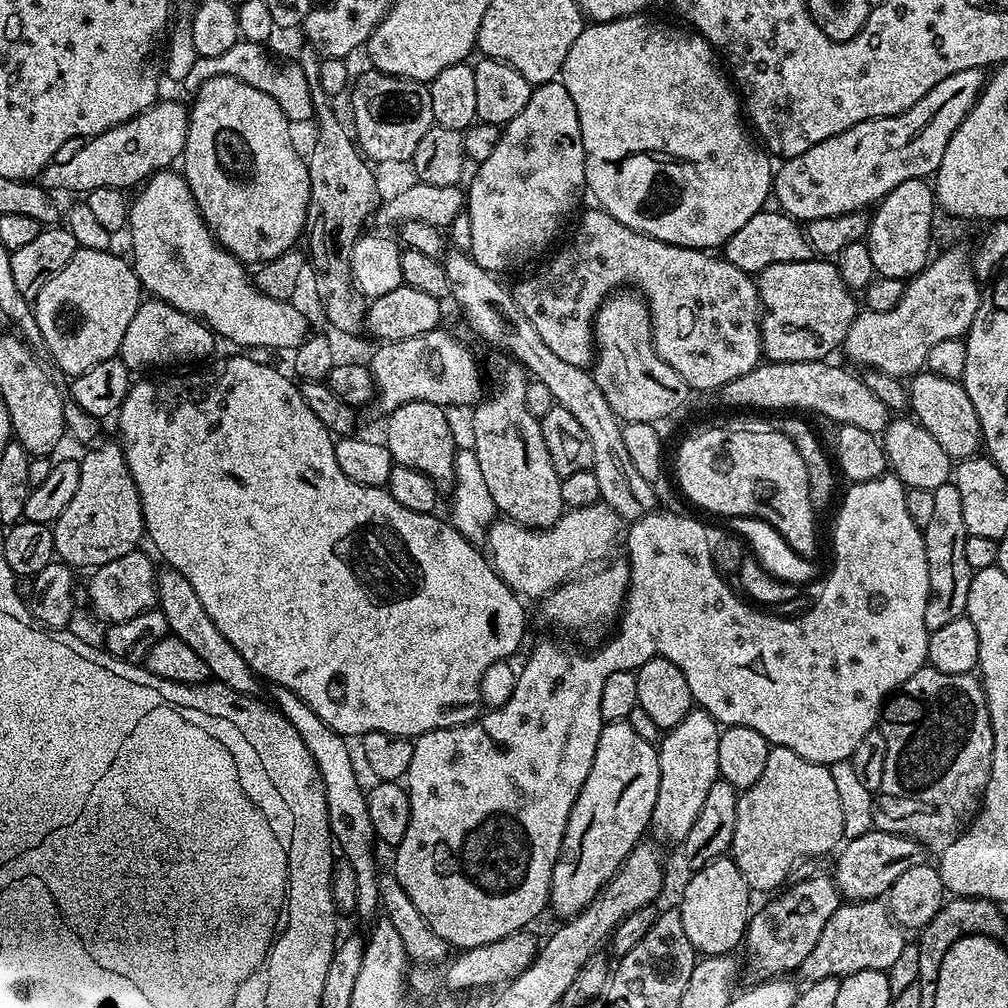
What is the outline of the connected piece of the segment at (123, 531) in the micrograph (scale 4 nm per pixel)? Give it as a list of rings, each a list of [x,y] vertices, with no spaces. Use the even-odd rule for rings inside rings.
[[[115,439],[112,440],[106,441],[105,444],[97,443],[92,446],[97,446],[97,448],[92,448],[85,456],[79,457],[78,491],[74,493],[74,498],[70,498],[70,506],[66,506],[66,510],[62,510],[56,523],[51,525],[56,556],[73,570],[79,570],[79,568],[95,570],[102,567],[103,564],[114,562],[122,558],[122,554],[137,551],[141,547],[140,539],[143,541],[146,536],[142,502],[134,486],[134,478],[128,469],[123,447]]]

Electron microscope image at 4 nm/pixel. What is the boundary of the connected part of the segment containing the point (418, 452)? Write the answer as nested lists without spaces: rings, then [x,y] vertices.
[[[406,402],[387,417],[386,443],[393,461],[402,466],[410,466],[410,470],[422,470],[422,474],[426,474],[426,478],[433,480],[437,486],[451,485],[454,478],[454,458],[458,441],[452,437],[448,415],[437,404]]]

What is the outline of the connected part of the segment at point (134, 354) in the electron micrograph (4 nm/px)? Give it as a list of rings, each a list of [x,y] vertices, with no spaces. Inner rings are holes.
[[[148,298],[138,306],[130,326],[126,326],[126,338],[122,338],[118,358],[130,370],[164,368],[167,364],[188,364],[191,360],[207,361],[216,344],[217,337],[203,320],[158,299]]]

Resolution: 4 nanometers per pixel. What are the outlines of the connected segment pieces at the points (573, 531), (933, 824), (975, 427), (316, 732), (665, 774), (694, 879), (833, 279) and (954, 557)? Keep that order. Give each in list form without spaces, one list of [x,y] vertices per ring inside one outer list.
[[[601,502],[599,504],[591,504],[585,508],[574,508],[565,511],[564,515],[561,516],[558,522],[554,522],[554,526],[547,530],[542,528],[527,528],[521,524],[516,524],[513,520],[507,518],[497,518],[488,525],[488,531],[486,533],[486,555],[492,565],[493,570],[499,574],[504,581],[512,587],[512,591],[519,594],[521,597],[527,598],[527,596],[536,596],[535,598],[543,598],[552,592],[556,588],[560,587],[562,584],[567,584],[569,580],[573,579],[577,574],[583,573],[584,568],[588,564],[588,560],[600,560],[603,561],[605,558],[603,556],[608,556],[612,552],[612,547],[616,544],[616,535],[620,532],[620,527],[622,527],[622,521],[619,516],[616,515],[616,511],[609,508],[607,504]]]
[[[925,666],[919,668],[898,691],[889,696],[878,721],[878,730],[886,738],[886,770],[882,770],[882,786],[876,801],[875,827],[882,832],[893,832],[899,836],[909,836],[917,840],[929,853],[939,854],[958,839],[968,825],[976,818],[984,798],[984,791],[990,778],[990,766],[994,758],[994,730],[990,726],[990,710],[984,697],[984,685],[972,672],[966,674],[942,674],[936,668]]]
[[[927,370],[915,373],[910,380],[910,412],[917,424],[934,434],[953,461],[962,461],[981,451],[982,422],[978,422],[978,410],[974,410],[974,402],[970,402],[970,394],[966,394],[961,381],[942,378]]]
[[[275,686],[271,691],[276,711],[288,719],[294,730],[298,730],[298,738],[302,738],[306,750],[310,750],[310,758],[314,758],[316,774],[322,778],[322,786],[326,790],[328,828],[332,831],[332,839],[339,855],[346,862],[350,862],[354,869],[354,878],[358,881],[358,906],[355,915],[371,921],[380,908],[382,872],[381,869],[376,869],[376,831],[374,826],[370,826],[370,810],[366,810],[366,788],[365,785],[360,785],[360,780],[356,777],[356,764],[352,761],[351,750],[348,749],[349,741],[330,726],[326,726],[326,722],[322,722],[322,718],[318,718],[318,714],[314,714],[314,710],[310,710],[310,706],[306,706],[306,702],[302,702],[302,698],[294,694],[294,690],[286,690],[286,686]]]
[[[696,706],[686,714],[686,718],[682,718],[682,722],[678,722],[678,726],[669,728],[663,733],[658,744],[658,770],[660,771],[658,798],[654,802],[650,825],[651,831],[653,833],[656,831],[655,839],[657,841],[676,840],[676,842],[682,842],[686,838],[686,834],[690,834],[690,826],[694,826],[698,813],[702,811],[702,801],[720,774],[718,770],[718,738],[721,731],[721,725],[712,719],[712,715]]]
[[[731,858],[710,862],[695,869],[691,875],[684,888],[684,897],[678,905],[686,938],[690,938],[697,953],[705,957],[735,953],[744,943],[744,932],[748,928],[750,915],[750,889],[746,878],[742,878],[738,866]]]
[[[828,258],[766,266],[766,270],[758,273],[758,287],[762,309],[760,346],[772,362],[828,360],[831,352],[843,345],[858,315],[857,297],[842,282],[842,274],[838,274],[835,263]]]
[[[955,483],[938,486],[934,494],[933,514],[924,529],[926,566],[930,570],[930,590],[926,602],[926,626],[929,633],[942,630],[954,618],[969,611],[972,599],[972,573],[970,562],[966,562],[966,521],[962,519],[962,494],[958,494]]]

